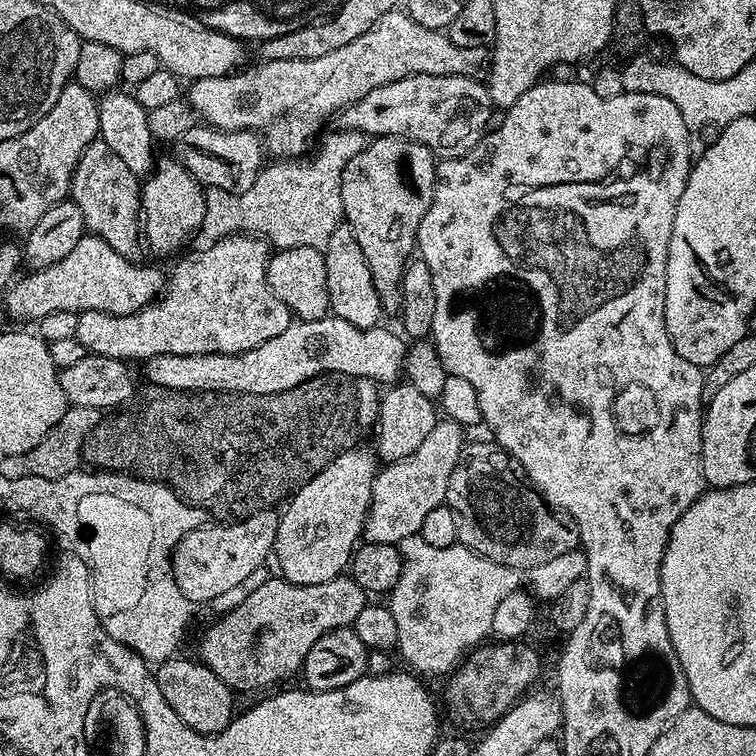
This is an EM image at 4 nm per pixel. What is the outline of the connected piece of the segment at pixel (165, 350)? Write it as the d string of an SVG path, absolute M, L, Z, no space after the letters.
M241 234L204 247L208 248L179 257L181 260L173 266L162 295L142 310L125 316L106 314L102 310L79 313L75 343L80 343L85 353L125 362L143 362L154 358L154 354L238 354L262 346L262 342L274 338L274 334L282 334L282 330L294 322L288 307L268 285L270 244L267 239L256 234Z

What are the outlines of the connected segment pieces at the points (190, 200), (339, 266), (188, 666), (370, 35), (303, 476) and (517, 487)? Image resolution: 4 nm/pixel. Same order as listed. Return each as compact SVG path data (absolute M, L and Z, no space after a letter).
M168 156L155 163L141 187L142 232L148 247L158 254L179 253L180 249L201 226L205 217L203 185L180 163Z
M347 222L338 225L322 251L326 262L326 286L331 315L359 328L377 327L381 323L380 316L382 317L378 290L374 290L374 278L370 278L366 254L362 254L362 246L358 246L358 238L354 238L352 227Z
M180 659L162 660L155 665L154 675L162 690L162 698L166 698L170 710L174 710L174 714L178 714L178 718L186 722L190 730L200 732L203 736L226 730L228 723L234 719L233 689L228 688L226 682L222 682L222 678L218 678L218 674L214 674L214 670L210 670L199 659Z
M393 10L382 14L382 18L378 18L378 22L374 22L374 26L370 26L370 30L366 30L366 34L358 34L358 38L354 38L354 42L346 42L346 46L341 46L339 50L333 50L330 54L322 54L322 58L302 58L298 62L278 62L277 60L265 60L256 62L253 68L245 67L243 71L237 70L231 76L220 76L214 82L216 88L216 120L215 127L226 130L227 132L255 132L262 133L263 143L266 145L267 151L272 152L276 158L300 158L305 155L304 147L308 144L308 139L323 126L324 123L331 121L336 113L340 112L346 106L350 106L354 102L358 102L360 98L366 98L366 94L370 94L370 90L378 90L378 86L386 86L390 82L398 82L407 76L417 76L418 74L434 74L435 76L470 76L480 78L487 73L490 67L490 52L488 48L482 46L454 46L454 42L450 42L447 31L438 28L427 28L418 22L414 22L414 18L408 15L404 10Z
M324 372L320 376L310 378L290 390L282 390L274 394L242 394L241 392L183 392L182 390L166 390L162 386L148 384L145 392L135 401L136 409L129 416L116 416L113 420L101 419L92 435L88 437L82 453L93 469L106 472L123 472L136 476L139 480L153 480L166 484L179 494L180 499L196 508L203 508L205 513L216 522L233 522L246 519L247 516L267 508L275 508L281 502L287 501L292 493L298 491L310 478L314 478L330 461L349 443L348 435L356 423L356 385L349 377L338 372Z
M495 442L465 443L464 451L460 453L460 460L454 466L454 474L450 474L446 503L454 514L454 522L458 525L459 543L470 551L477 552L486 559L504 564L506 567L529 570L578 548L578 537L575 531L544 503L544 497L529 484L521 464Z

